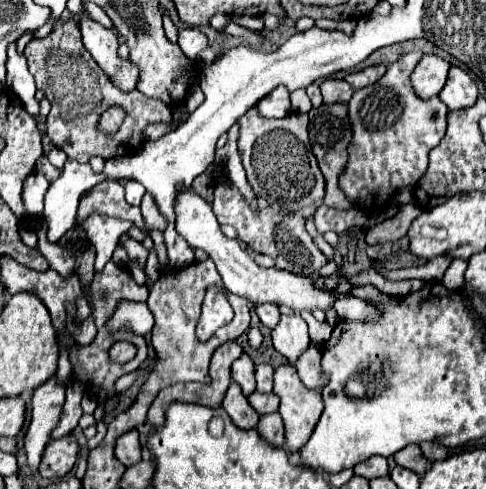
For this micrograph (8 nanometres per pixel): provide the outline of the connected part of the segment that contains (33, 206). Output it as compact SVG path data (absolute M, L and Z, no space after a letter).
M35 171L33 175L29 175L25 183L25 209L29 215L33 217L43 215L43 195L47 187L49 187L49 181L41 171Z

